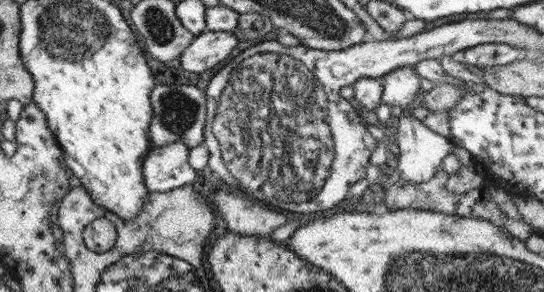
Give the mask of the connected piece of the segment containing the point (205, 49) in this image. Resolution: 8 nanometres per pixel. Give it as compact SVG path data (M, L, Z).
M204 30L195 35L179 56L179 64L196 76L226 60L239 39L231 32Z

